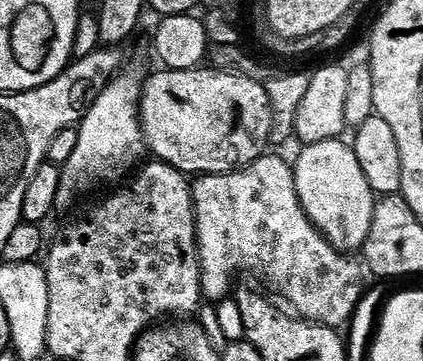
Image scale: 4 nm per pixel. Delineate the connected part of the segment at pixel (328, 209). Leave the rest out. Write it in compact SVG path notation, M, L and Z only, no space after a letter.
M340 140L325 142L309 142L302 147L299 159L293 162L293 177L295 191L299 203L307 213L311 225L340 252L347 250L358 251L367 239L367 229L371 223L371 214L367 210L367 193L372 190L369 180L365 180L365 172L361 172L361 164L357 164L357 156L350 145L347 146Z

